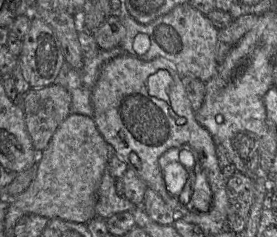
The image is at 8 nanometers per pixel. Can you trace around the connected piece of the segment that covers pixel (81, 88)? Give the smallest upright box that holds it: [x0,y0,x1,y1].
[54,46,126,117]

